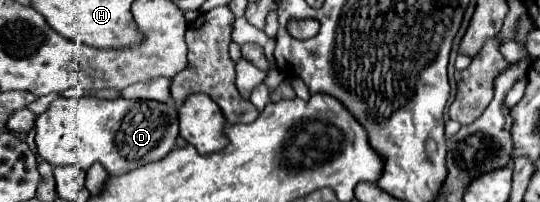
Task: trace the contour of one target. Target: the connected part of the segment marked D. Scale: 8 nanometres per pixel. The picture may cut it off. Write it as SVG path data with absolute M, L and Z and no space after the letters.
M56 98L44 114L36 118L36 146L38 154L52 166L74 164L88 170L94 162L100 162L110 176L120 176L138 166L162 160L176 142L178 136L178 112L172 104L160 104L152 100L98 100L98 98Z

